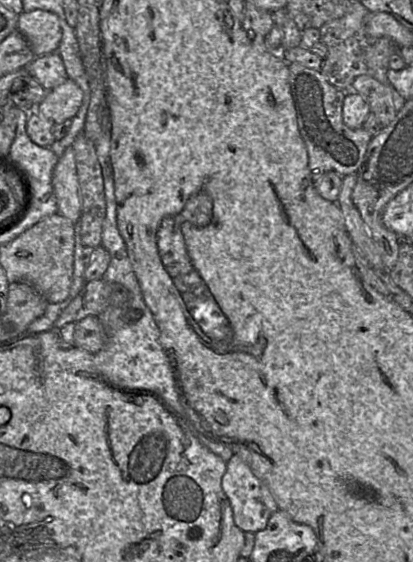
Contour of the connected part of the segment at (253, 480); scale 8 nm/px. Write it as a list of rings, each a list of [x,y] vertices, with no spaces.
[[[233,454],[226,463],[221,486],[230,502],[235,525],[243,532],[256,533],[263,530],[270,516],[279,509],[269,488],[253,474],[250,467],[238,455]]]

